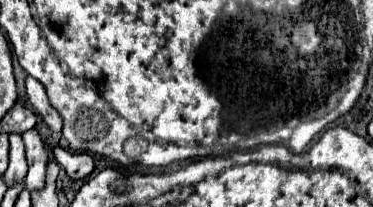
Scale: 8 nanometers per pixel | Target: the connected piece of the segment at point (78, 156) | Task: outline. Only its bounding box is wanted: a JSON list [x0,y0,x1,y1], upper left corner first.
[54,147,94,179]

